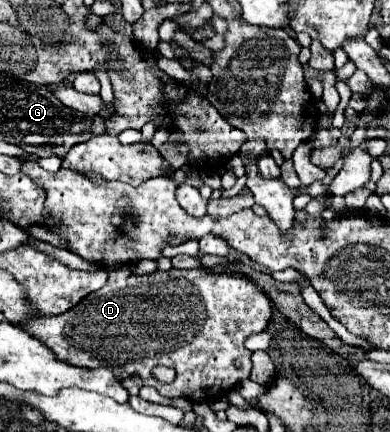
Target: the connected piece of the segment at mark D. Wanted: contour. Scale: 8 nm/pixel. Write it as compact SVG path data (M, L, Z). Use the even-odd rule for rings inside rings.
M121 265L121 267L113 267L107 271L109 273L109 279L105 283L105 287L101 287L99 291L93 291L91 295L87 295L77 307L73 307L71 311L59 315L59 317L35 317L35 319L29 319L21 325L21 329L25 329L29 335L37 337L39 341L43 341L45 345L49 345L49 349L53 349L53 353L61 359L61 361L67 361L71 365L79 365L79 367L107 367L115 373L115 377L119 381L127 379L129 375L139 375L143 379L143 385L151 385L155 387L163 397L187 397L189 401L207 401L213 397L223 397L225 393L229 393L239 381L247 379L249 373L251 373L251 351L245 349L245 339L253 333L261 333L265 327L267 327L267 321L271 319L271 303L267 299L267 295L263 293L263 289L253 283L251 279L247 279L245 275L241 273L215 273L215 271L207 271L207 269L189 269L189 271L181 271L181 269L169 269L169 271L155 271L155 273L149 273L149 275L135 275L127 265ZM157 365L167 365L167 367L173 367L177 371L177 377L173 383L169 385L163 385L159 383L157 379L153 379L151 371L153 367Z

